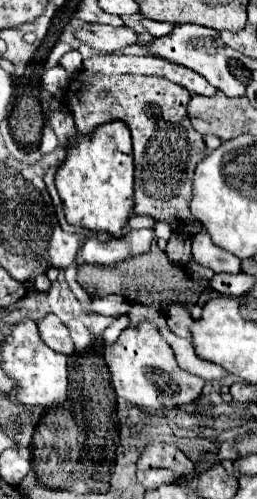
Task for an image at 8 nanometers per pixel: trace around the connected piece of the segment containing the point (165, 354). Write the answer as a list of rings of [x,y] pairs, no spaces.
[[[152,324],[128,326],[112,346],[104,348],[104,360],[108,364],[116,394],[146,412],[178,408],[182,404],[194,402],[202,394],[204,380],[184,372],[176,364],[170,344],[160,338],[156,326]]]

